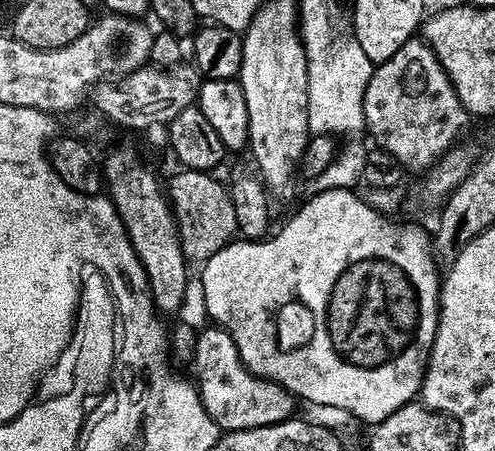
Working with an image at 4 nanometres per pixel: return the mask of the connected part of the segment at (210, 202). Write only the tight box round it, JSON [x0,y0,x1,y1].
[168,170,239,263]

